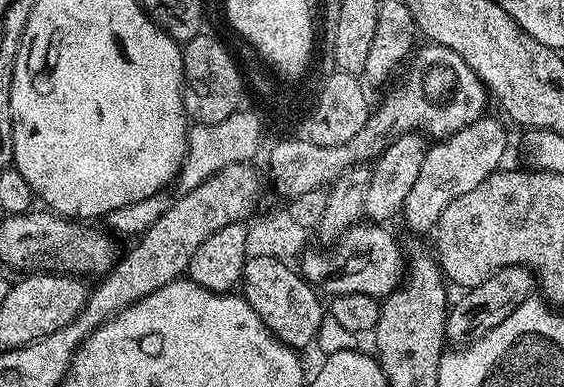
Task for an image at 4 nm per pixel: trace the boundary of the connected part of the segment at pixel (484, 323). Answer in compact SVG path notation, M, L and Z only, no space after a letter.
M507 265L499 269L478 287L463 292L457 302L449 308L445 338L454 347L467 347L478 338L486 336L494 327L498 327L507 315L513 313L535 292L536 280L531 270L523 265Z

